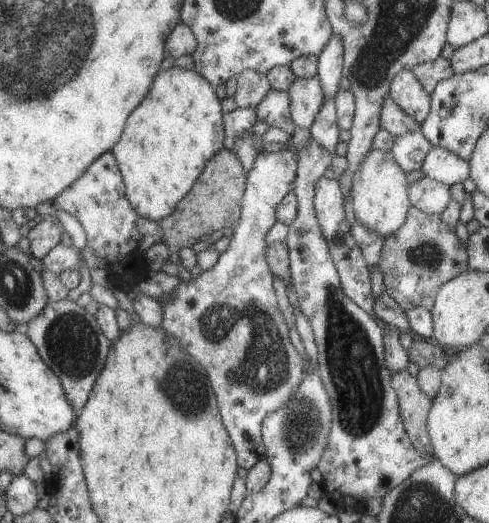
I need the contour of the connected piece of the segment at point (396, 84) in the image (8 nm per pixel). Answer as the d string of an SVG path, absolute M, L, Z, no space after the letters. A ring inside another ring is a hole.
M411 70L399 71L390 82L389 96L410 117L421 124L429 114L430 96Z

